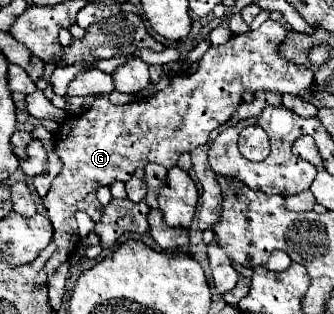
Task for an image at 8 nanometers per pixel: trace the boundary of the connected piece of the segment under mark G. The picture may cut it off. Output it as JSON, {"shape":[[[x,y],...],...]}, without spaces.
{"shape":[[[268,19],[256,31],[232,35],[224,45],[210,47],[206,51],[206,55],[202,57],[202,61],[198,63],[198,69],[194,73],[174,75],[172,81],[168,83],[168,87],[158,91],[156,95],[152,95],[148,99],[138,99],[138,101],[134,101],[130,105],[122,105],[122,107],[112,105],[106,95],[98,95],[94,105],[88,111],[84,111],[82,115],[72,115],[62,123],[62,129],[56,133],[56,153],[62,159],[64,167],[58,173],[58,177],[54,179],[54,183],[42,203],[44,215],[50,219],[50,223],[54,227],[52,241],[56,243],[54,255],[44,265],[44,271],[48,277],[52,277],[56,273],[56,269],[68,261],[68,255],[78,247],[80,237],[78,237],[78,227],[76,227],[76,219],[74,219],[76,203],[80,199],[84,199],[90,191],[96,191],[98,187],[110,185],[114,181],[128,181],[134,175],[136,167],[144,167],[150,161],[156,161],[162,167],[170,169],[172,165],[176,165],[180,153],[194,151],[198,145],[204,145],[208,141],[208,135],[214,129],[218,129],[220,125],[224,125],[234,115],[234,111],[238,109],[238,103],[242,103],[244,91],[278,91],[280,95],[290,93],[290,95],[304,95],[304,97],[310,95],[310,87],[312,87],[312,79],[314,79],[312,69],[308,69],[304,65],[294,65],[278,55],[278,45],[282,43],[286,33],[288,31],[282,23]]]}

